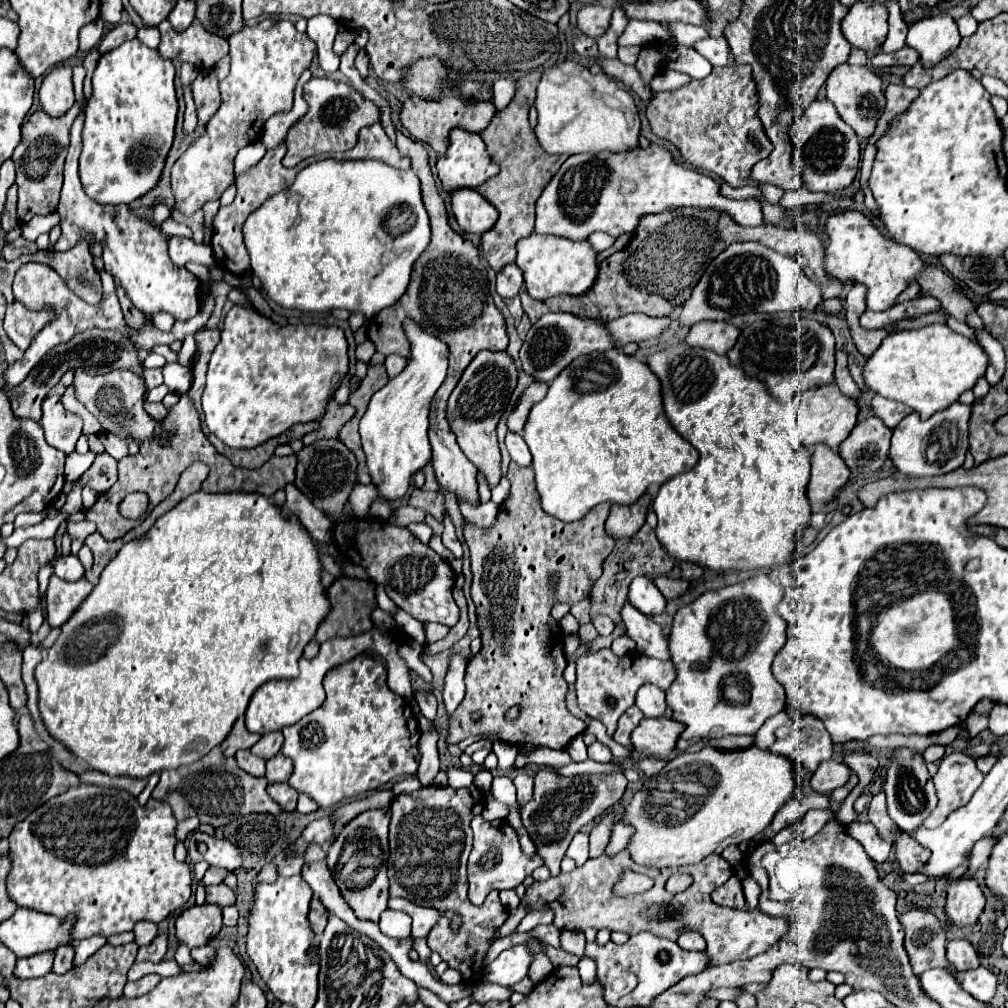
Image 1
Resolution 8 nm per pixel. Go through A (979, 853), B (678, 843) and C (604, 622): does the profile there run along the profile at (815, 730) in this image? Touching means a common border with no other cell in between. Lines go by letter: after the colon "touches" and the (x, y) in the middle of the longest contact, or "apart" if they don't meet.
A: apart
B: touches (789, 757)
C: apart

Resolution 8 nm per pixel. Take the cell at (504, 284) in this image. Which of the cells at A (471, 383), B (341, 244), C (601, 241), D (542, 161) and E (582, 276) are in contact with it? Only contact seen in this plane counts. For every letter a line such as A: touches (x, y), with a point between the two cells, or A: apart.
A: apart
B: apart
C: apart
D: touches (505, 265)
E: touches (522, 273)

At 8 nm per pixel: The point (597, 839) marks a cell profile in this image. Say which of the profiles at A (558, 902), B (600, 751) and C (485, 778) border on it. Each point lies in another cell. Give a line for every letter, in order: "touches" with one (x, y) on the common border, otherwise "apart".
A: touches (597, 856)
B: apart
C: apart

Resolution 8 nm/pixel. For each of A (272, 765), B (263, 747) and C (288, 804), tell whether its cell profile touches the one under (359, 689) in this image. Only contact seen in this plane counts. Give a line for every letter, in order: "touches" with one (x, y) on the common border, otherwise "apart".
A: touches (291, 761)
B: touches (283, 740)
C: touches (293, 787)

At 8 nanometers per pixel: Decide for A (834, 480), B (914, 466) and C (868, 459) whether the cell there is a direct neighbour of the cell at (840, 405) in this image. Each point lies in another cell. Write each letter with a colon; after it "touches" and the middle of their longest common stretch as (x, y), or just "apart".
A: touches (824, 444)
B: apart
C: touches (847, 436)

